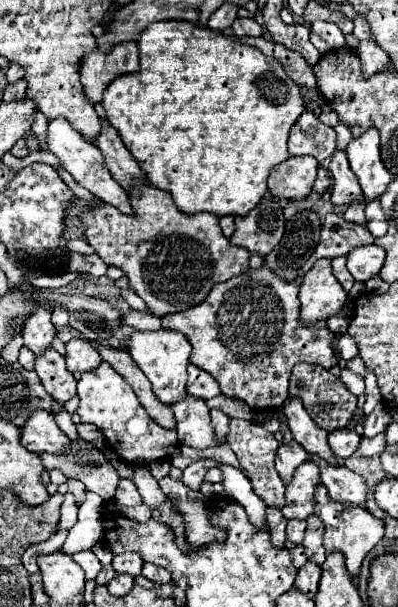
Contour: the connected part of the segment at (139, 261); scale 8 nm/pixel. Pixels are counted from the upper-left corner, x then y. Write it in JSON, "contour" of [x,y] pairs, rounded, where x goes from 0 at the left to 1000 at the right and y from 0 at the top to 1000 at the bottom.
{"contour":[[[357,305],[357,325],[337,325],[337,318],[322,318],[322,325],[332,338],[327,354],[236,328],[241,334],[216,338],[201,361],[216,371],[216,397],[226,407],[266,437],[312,446],[327,476],[357,489],[382,519],[412,522],[497,502],[518,493],[538,466],[573,463],[623,443],[628,414],[583,404],[563,390],[543,354],[467,354],[412,311],[387,305]]]}

